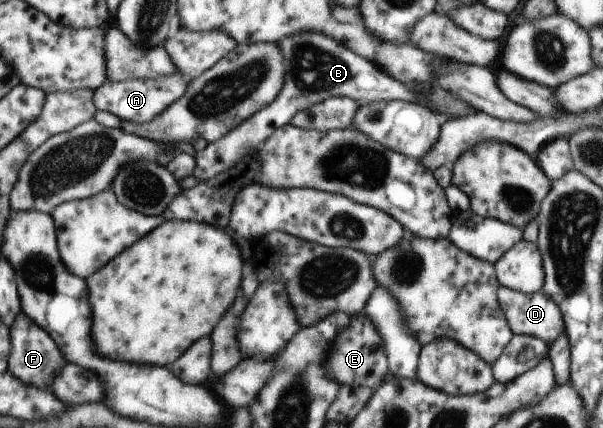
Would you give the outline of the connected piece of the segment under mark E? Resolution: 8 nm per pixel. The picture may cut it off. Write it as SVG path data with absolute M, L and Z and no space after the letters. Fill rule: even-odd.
M363 312L352 316L352 323L338 333L332 349L326 359L328 377L334 379L339 386L370 387L377 389L384 383L384 377L389 373L388 359L384 353L384 343L376 327Z

